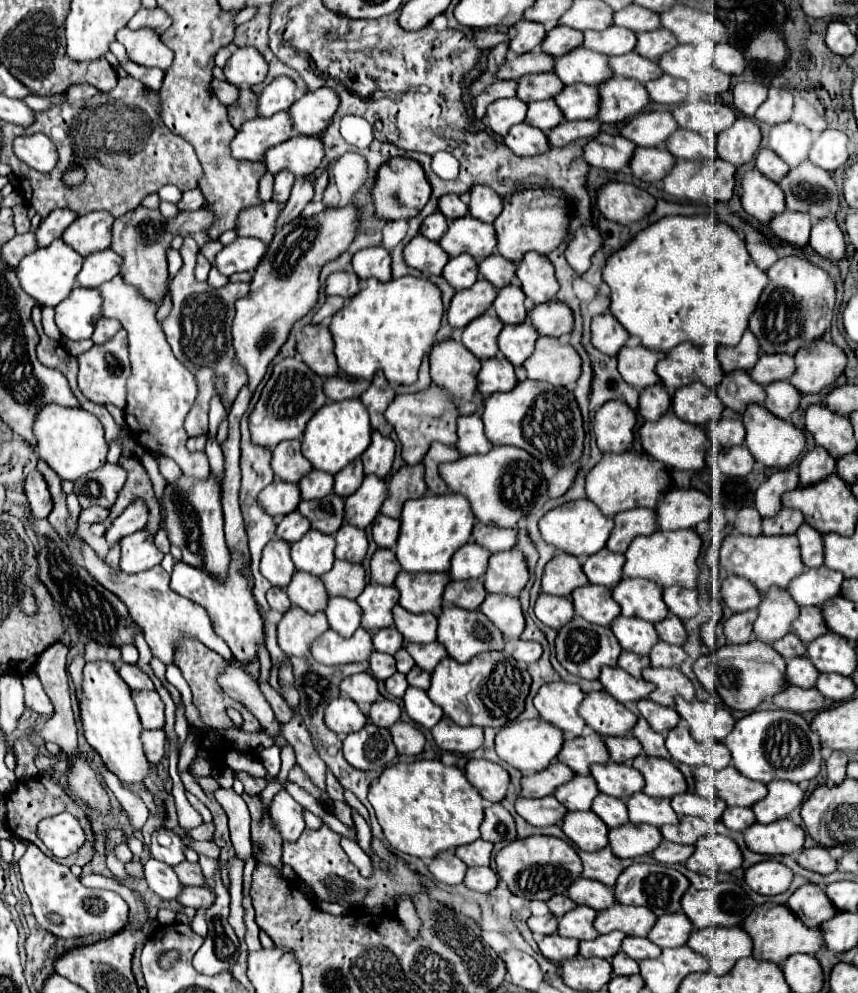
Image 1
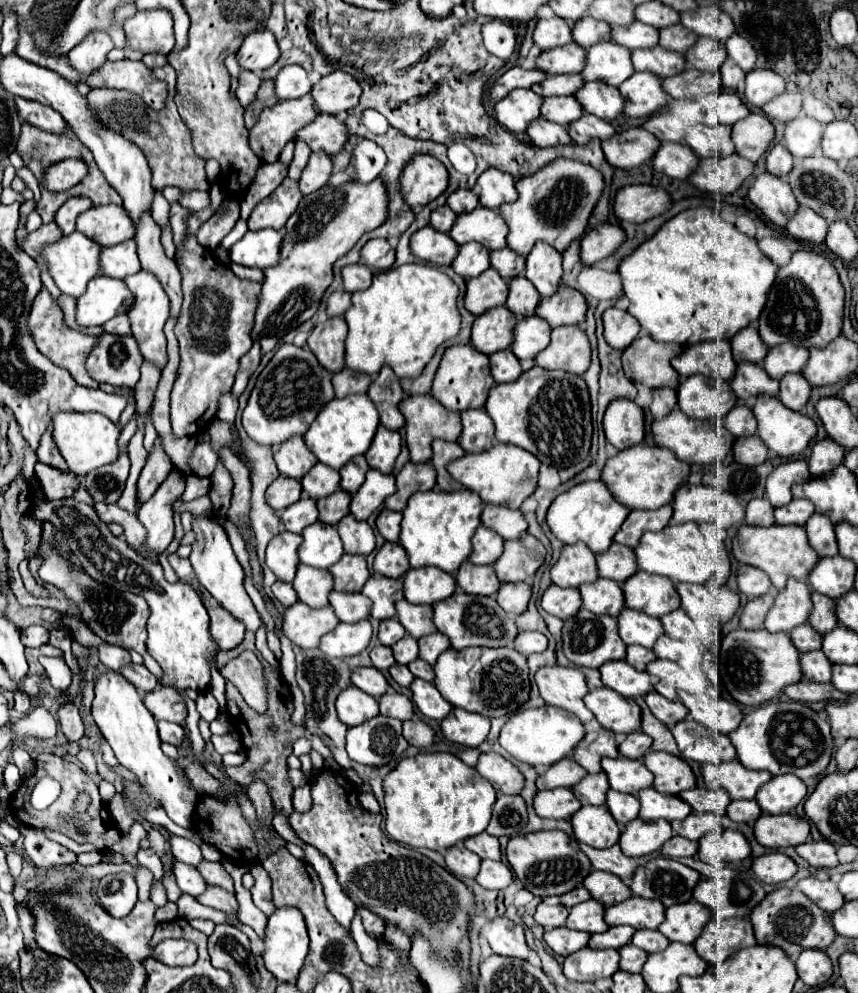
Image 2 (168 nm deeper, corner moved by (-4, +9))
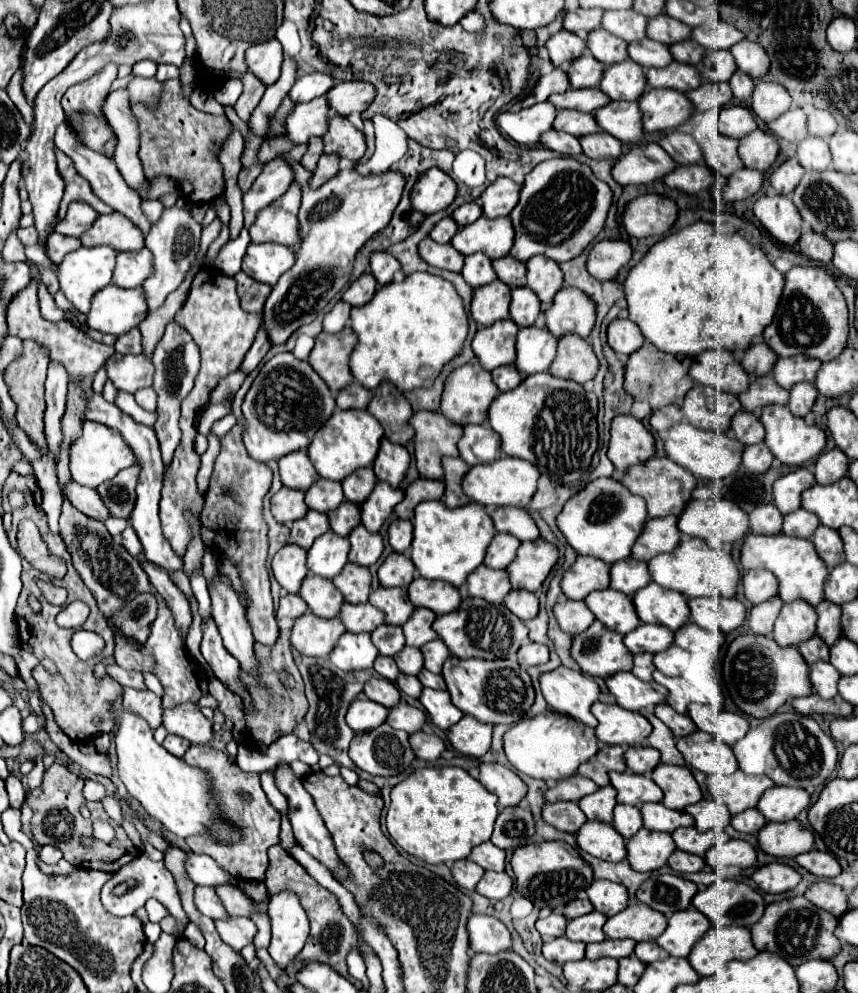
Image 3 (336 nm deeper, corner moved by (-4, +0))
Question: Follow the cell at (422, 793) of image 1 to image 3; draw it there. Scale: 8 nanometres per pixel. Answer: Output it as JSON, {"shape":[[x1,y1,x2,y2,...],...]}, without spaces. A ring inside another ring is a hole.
{"shape":[[418,768,392,788,386,826,396,844,428,864,468,858,470,850,490,840,498,816,498,798,462,768]]}

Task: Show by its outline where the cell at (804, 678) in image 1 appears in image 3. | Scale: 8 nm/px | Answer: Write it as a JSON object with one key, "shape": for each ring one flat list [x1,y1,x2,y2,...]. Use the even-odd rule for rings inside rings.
{"shape":[[816,662,810,666,810,682,814,686,814,692,824,700,830,700,838,694,838,680,840,672,830,662]]}

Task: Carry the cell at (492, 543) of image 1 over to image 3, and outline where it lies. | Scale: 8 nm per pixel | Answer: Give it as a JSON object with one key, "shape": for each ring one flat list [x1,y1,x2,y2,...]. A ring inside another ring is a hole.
{"shape":[[512,506,496,508,492,514,492,520,494,520,494,526,498,532,514,534,522,542,524,540,536,540,540,536,536,522,522,508,512,508]]}

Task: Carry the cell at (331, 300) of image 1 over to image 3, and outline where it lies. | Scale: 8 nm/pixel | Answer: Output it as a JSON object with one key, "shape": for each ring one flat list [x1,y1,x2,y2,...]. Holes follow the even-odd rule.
{"shape":[[338,302,326,316,324,316,324,330,326,332,330,332,330,334,334,334,334,332,340,332,346,324,348,324,348,320,350,320,350,304,346,304,346,302]]}

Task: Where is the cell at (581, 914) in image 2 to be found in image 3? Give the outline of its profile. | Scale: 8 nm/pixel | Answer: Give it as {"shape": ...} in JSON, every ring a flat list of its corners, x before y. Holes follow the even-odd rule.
{"shape":[[590,912,590,914,584,914,580,918,574,918,568,922,568,928,566,928,566,936,570,940,580,940,580,942,600,942,604,940,604,932,602,932,602,926,606,922,606,916,600,914,600,912]]}

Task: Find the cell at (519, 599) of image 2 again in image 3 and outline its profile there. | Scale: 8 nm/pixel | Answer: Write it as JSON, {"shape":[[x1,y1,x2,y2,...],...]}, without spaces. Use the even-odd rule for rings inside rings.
{"shape":[[512,590,508,594,508,598,504,600,506,608,512,610,512,614,516,614,520,620,530,620,530,618,536,618,538,614,538,598,534,592,528,592,528,590]]}

